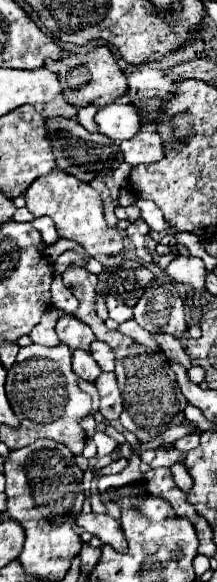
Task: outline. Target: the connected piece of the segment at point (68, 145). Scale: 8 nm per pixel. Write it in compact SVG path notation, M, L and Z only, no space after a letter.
M50 116L50 118L46 118L46 130L48 130L48 140L50 140L52 152L56 156L58 168L76 176L82 182L90 182L98 174L108 174L108 172L116 170L124 160L116 140L110 140L98 132L88 132L72 118Z

